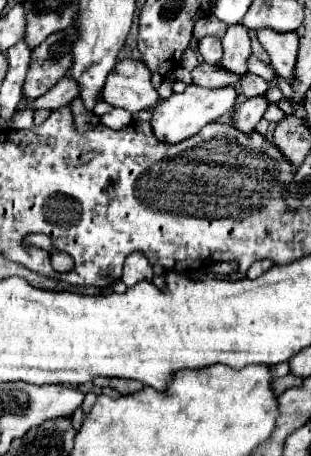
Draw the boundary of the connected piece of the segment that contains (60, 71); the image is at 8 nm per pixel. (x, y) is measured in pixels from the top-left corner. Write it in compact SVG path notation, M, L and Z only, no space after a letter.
M71 25L63 31L47 37L39 47L33 49L31 69L27 71L27 81L23 95L27 99L37 99L47 89L51 89L59 79L67 75L73 63L73 43L77 41L77 27Z

